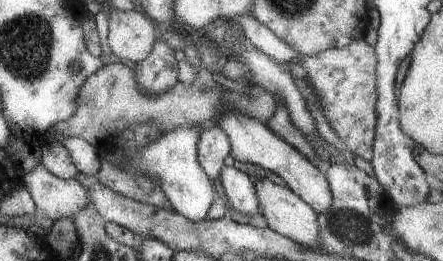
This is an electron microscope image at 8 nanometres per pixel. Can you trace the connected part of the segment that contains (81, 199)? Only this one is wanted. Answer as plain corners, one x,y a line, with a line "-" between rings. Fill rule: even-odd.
37,164
31,172
24,174
23,186
35,202
37,215
54,222
59,218
75,216
91,203
81,182
75,178
59,179
43,164

